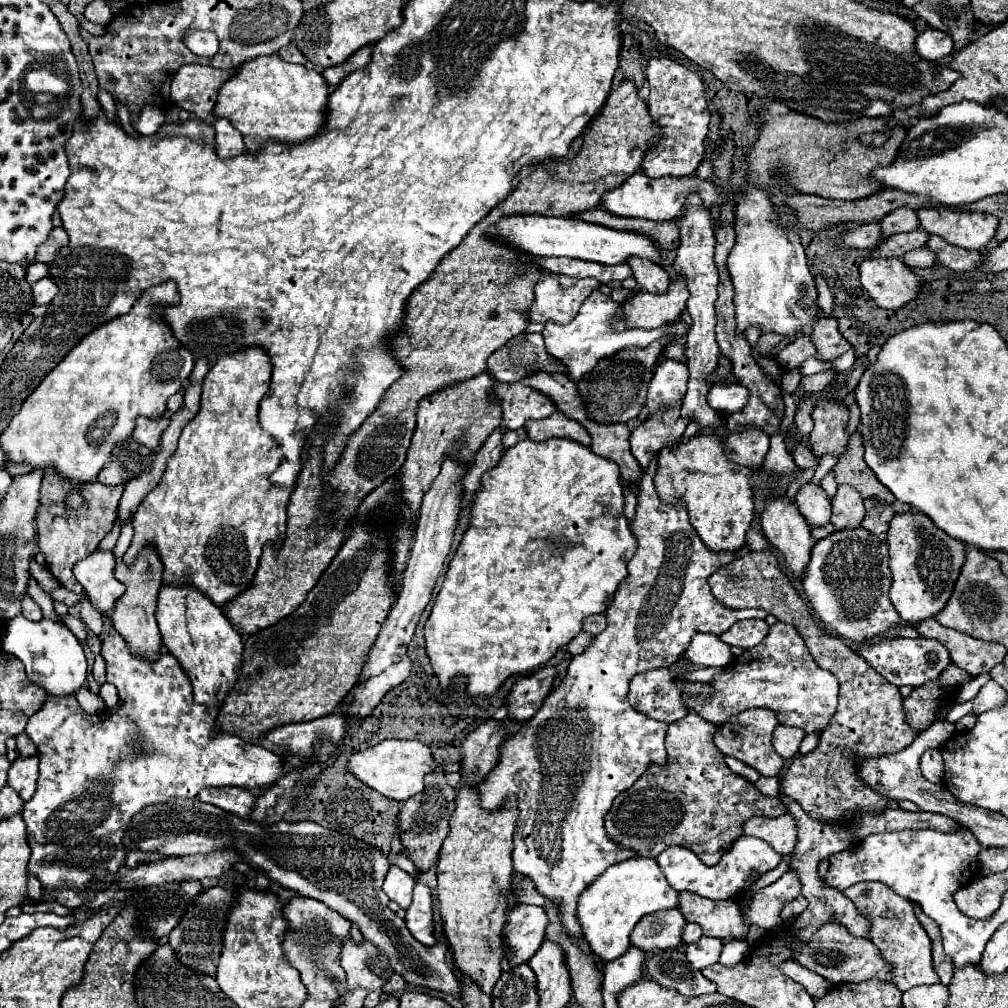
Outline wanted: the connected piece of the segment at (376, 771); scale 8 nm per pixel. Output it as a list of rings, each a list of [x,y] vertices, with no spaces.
[[[387,739],[375,747],[353,753],[347,765],[347,771],[351,771],[355,779],[359,779],[361,783],[367,783],[367,787],[379,791],[381,795],[393,801],[405,801],[421,793],[423,777],[433,769],[435,769],[435,759],[427,745],[423,745],[421,741],[401,741],[401,739]]]

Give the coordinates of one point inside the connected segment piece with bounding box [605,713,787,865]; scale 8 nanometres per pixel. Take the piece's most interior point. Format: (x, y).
(696, 801)

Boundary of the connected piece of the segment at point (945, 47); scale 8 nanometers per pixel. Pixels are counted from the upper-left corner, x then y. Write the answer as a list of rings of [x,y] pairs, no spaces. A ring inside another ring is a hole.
[[[925,29],[923,33],[919,33],[917,41],[915,41],[917,53],[927,59],[927,61],[937,61],[943,57],[949,57],[953,53],[953,37],[945,31],[939,29]]]

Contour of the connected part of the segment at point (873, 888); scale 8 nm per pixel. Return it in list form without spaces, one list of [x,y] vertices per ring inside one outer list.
[[[855,883],[845,891],[845,895],[857,905],[861,915],[871,919],[871,941],[891,967],[891,983],[899,991],[939,983],[931,965],[931,939],[921,927],[915,915],[915,905],[909,899],[903,899],[883,883]]]

